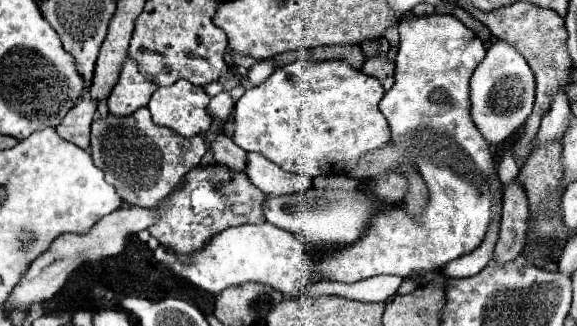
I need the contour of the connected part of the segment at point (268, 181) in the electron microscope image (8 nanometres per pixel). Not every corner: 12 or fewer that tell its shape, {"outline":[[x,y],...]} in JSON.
{"outline":[[258,152],[246,176],[270,196],[308,190],[308,176],[284,172]]}

